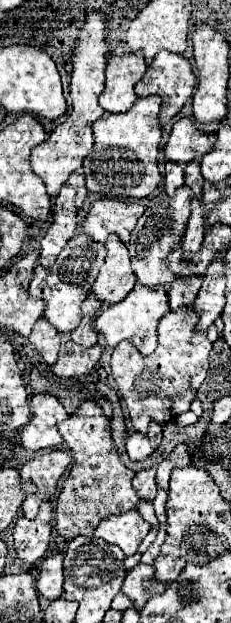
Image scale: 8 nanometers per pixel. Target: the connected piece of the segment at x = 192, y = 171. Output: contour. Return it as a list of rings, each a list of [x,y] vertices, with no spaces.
[[[189,161],[183,169],[185,169],[185,185],[191,187],[195,195],[199,195],[203,189],[203,181],[205,181],[199,171],[199,161]]]

